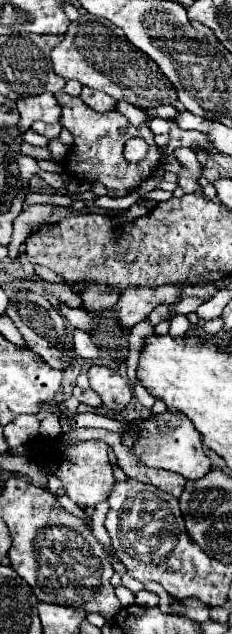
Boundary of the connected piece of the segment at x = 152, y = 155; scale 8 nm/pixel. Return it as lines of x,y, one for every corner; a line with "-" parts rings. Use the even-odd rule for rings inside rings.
58,90
54,94
62,106
62,118
60,124
66,126
70,130
70,134
74,136
74,144
70,146
70,152
64,160
64,170
78,182
102,182
108,188
108,196
110,198
122,198
128,196
132,190
136,190
144,180
148,180
152,176
154,170
160,168
160,160
162,160
162,152
154,142
154,134
148,126
134,126
130,124
130,120
120,114
120,112
108,112
108,114
100,114
96,110
92,110
90,106
86,106
80,98
74,98
62,90
-
130,138
144,138
150,146
148,156
138,162
138,164
130,164
124,160
122,150
126,140

